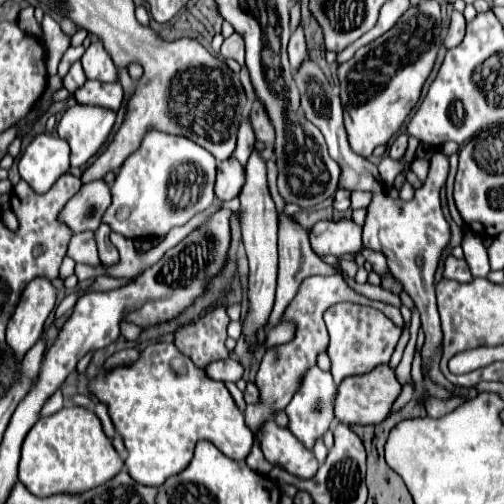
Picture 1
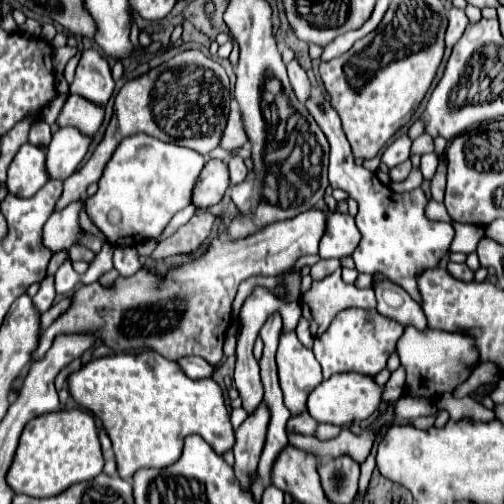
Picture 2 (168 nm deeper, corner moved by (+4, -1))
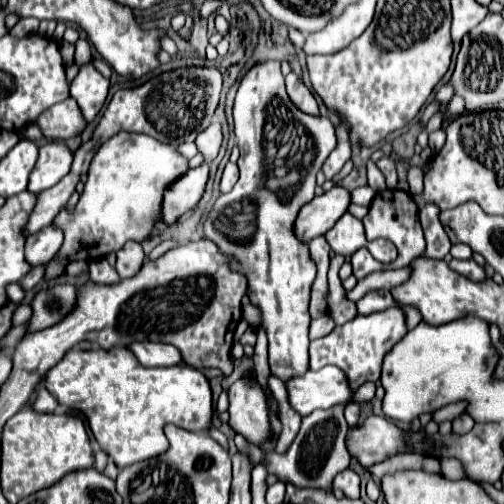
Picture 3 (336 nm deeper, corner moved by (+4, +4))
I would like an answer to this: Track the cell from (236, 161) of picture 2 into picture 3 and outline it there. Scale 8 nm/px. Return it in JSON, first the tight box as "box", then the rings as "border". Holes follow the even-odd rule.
{"box":[220,163,238,193],"border":[[[228,163],[228,165],[224,167],[224,173],[222,173],[220,193],[232,191],[232,187],[236,185],[236,181],[238,181],[238,165],[236,165],[236,163]]]}

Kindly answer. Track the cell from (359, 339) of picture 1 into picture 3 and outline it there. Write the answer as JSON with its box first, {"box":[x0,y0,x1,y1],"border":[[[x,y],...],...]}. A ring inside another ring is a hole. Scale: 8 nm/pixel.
{"box":[308,307,408,391],"border":[[[390,307],[386,311],[376,311],[370,315],[358,315],[354,321],[336,327],[330,335],[314,339],[310,343],[310,363],[308,369],[318,371],[324,365],[336,365],[346,373],[350,389],[356,391],[366,381],[378,381],[382,369],[382,357],[408,333],[406,315],[400,307]]]}

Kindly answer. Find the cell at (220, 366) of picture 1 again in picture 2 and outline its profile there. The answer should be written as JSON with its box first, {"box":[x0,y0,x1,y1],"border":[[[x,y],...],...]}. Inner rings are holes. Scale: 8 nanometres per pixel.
{"box":[178,356,214,380],"border":[[[186,356],[182,360],[178,360],[180,368],[186,372],[186,376],[190,376],[192,380],[204,380],[204,378],[212,378],[214,374],[214,366],[206,364],[206,360],[198,358],[198,356]]]}

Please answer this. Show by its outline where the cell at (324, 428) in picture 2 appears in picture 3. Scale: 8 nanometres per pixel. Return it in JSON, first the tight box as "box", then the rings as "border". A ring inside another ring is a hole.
{"box":[242,405,350,491],"border":[[[340,405],[324,411],[314,411],[308,417],[304,417],[300,433],[294,437],[292,445],[282,455],[276,451],[268,451],[268,453],[260,451],[254,445],[250,445],[250,449],[242,449],[242,453],[248,455],[254,465],[260,463],[266,465],[268,473],[270,475],[274,473],[284,483],[292,483],[300,489],[306,487],[306,489],[330,491],[334,475],[338,475],[350,465],[350,453],[346,451],[344,439],[346,439],[346,419],[344,419],[344,405]]]}

